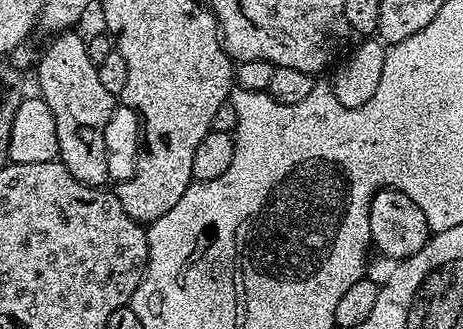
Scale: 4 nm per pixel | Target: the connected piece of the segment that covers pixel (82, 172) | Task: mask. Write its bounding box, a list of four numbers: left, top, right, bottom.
[36,30,118,188]

